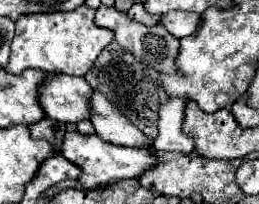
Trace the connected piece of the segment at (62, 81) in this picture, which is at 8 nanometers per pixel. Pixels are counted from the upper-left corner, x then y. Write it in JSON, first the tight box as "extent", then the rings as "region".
{"extent":[38,76,92,122],"region":[[[52,76],[52,78],[46,78],[40,88],[38,88],[38,102],[44,110],[46,116],[50,116],[52,120],[58,120],[58,122],[80,122],[80,120],[88,120],[90,118],[90,98],[92,94],[92,88],[90,84],[84,80],[84,78],[76,78],[76,76]]]}

